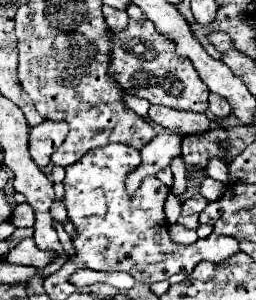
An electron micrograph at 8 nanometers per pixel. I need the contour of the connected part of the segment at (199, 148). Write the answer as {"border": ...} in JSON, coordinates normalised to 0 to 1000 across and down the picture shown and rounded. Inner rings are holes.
{"border":[[[836,410],[820,457],[719,457],[711,470],[711,523],[750,557],[805,557],[813,530],[859,517],[852,470],[883,463],[891,443],[867,417]]]}

